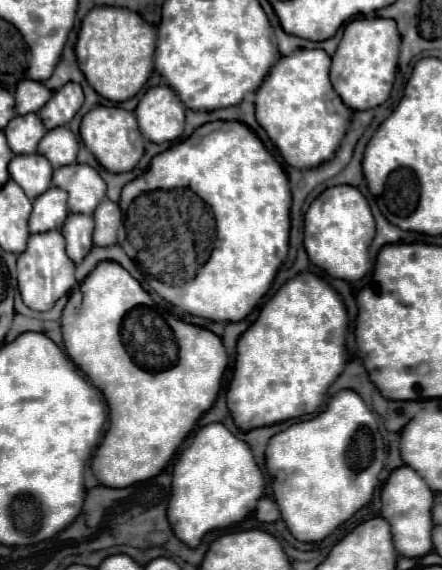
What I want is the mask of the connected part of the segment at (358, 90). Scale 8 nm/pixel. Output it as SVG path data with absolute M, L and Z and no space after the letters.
M356 18L342 34L336 54L332 56L330 80L336 94L352 110L370 110L384 104L392 92L396 78L400 34L394 20L386 18Z

